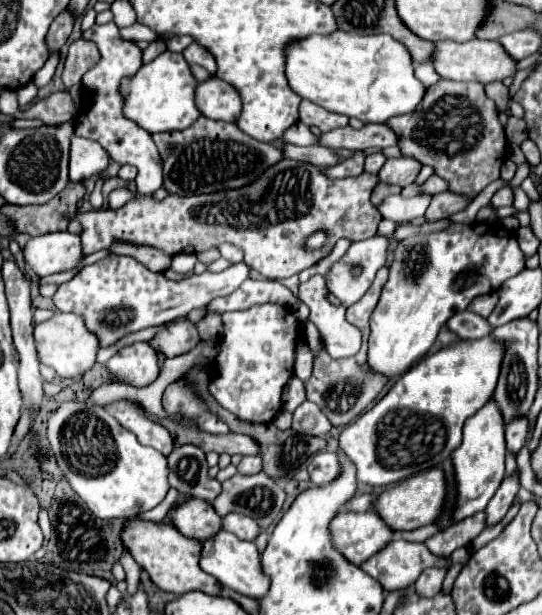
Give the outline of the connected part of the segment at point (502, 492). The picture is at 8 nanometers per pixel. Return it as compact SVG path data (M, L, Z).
M516 469L512 475L506 475L506 477L504 477L502 485L498 487L496 495L490 499L490 503L488 503L488 507L486 507L488 525L498 523L498 521L506 515L506 511L510 509L510 505L514 503L516 495L518 495L520 487L522 487L522 485L520 485L520 469Z

